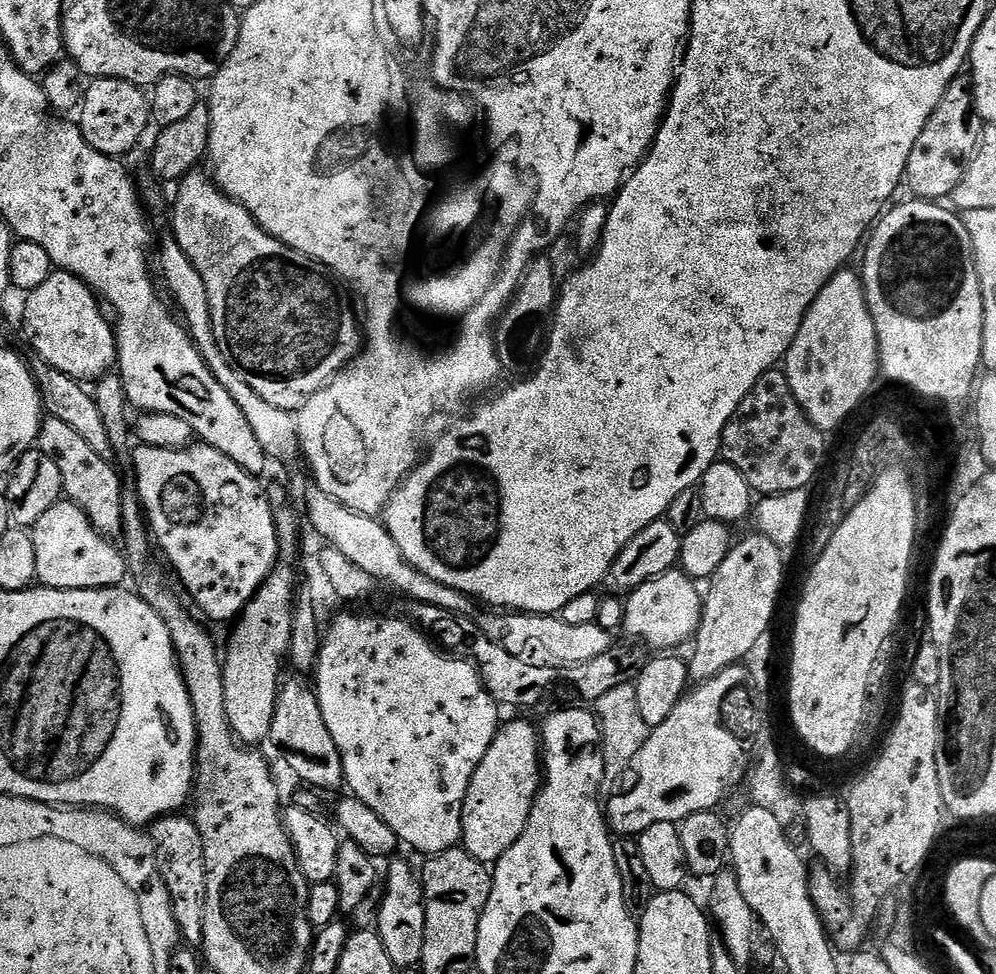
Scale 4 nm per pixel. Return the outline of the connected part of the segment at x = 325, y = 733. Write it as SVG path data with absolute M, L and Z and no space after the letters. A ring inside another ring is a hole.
M288 679L281 683L268 740L276 743L282 751L293 752L304 759L293 762L292 772L310 787L336 788L344 784L342 754L338 754L338 746L334 746L334 738L330 738L330 730L326 730L326 718L322 718L315 691L309 685L307 688L300 680Z

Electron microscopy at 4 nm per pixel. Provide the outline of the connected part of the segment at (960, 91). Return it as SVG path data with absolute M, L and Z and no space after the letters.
M968 74L955 76L942 94L942 102L930 114L922 134L918 134L918 142L914 142L914 150L910 150L910 162L904 171L904 180L913 197L917 200L943 201L951 197L952 191L962 182L964 170L972 155L976 153L978 139L974 127L974 109L972 107L972 77Z

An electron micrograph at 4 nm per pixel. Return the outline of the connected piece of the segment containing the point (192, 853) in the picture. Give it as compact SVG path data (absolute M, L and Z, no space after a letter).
M173 814L153 820L150 835L158 858L158 874L170 894L174 922L189 945L200 946L204 942L206 918L206 854L202 850L202 834L198 834L195 819L184 815Z

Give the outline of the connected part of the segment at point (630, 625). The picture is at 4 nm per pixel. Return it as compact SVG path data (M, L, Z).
M683 570L663 572L653 580L647 580L633 592L627 593L628 605L624 608L624 628L632 636L641 636L652 650L676 650L679 644L687 645L695 637L696 627L700 625L702 611L702 592L696 589L697 581L687 576Z

